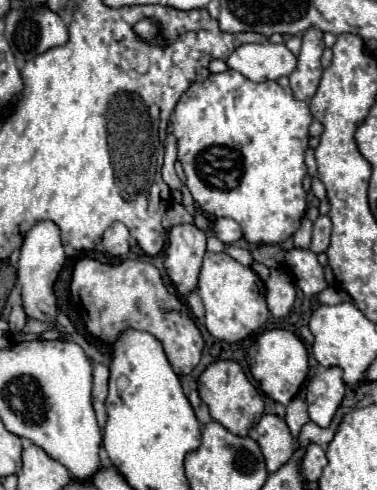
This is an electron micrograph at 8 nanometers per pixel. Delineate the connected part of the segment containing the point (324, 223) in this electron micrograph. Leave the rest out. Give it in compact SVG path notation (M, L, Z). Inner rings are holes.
M320 216L316 222L314 222L314 232L312 232L312 246L310 250L320 254L320 252L326 252L328 244L330 244L330 234L332 234L332 222L328 216Z

